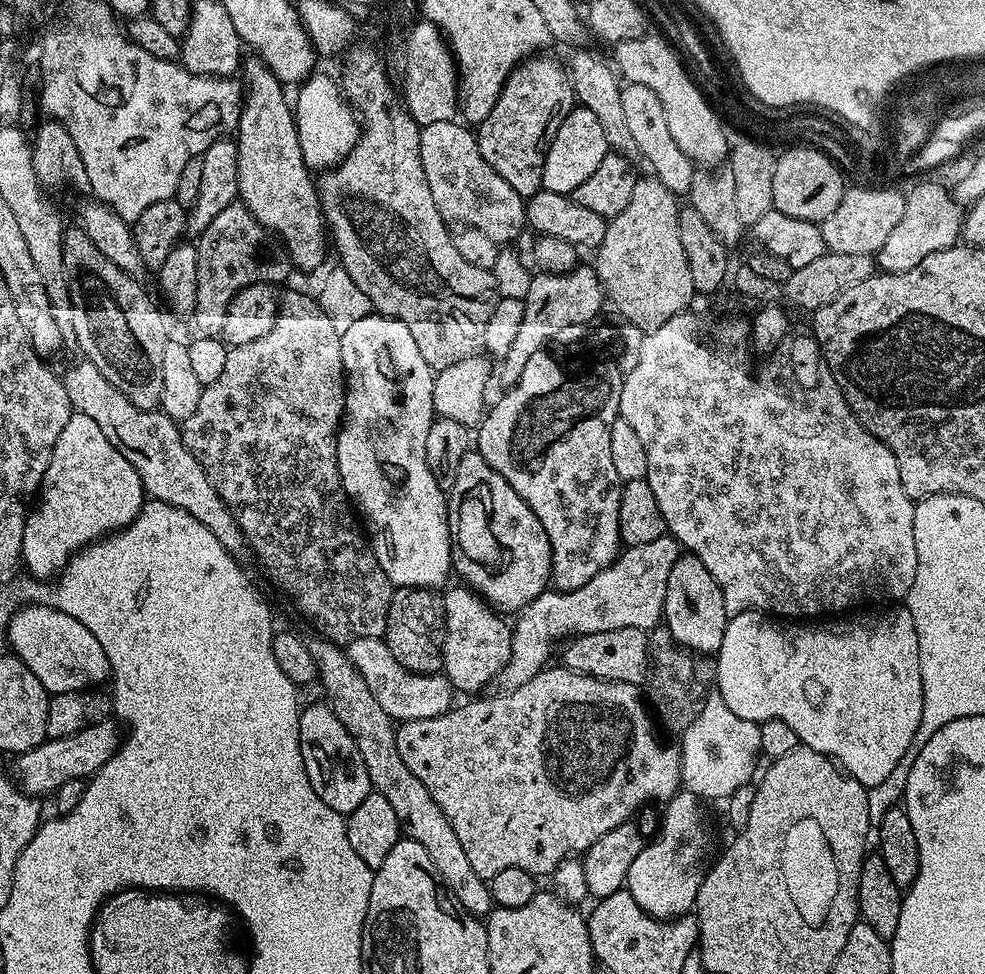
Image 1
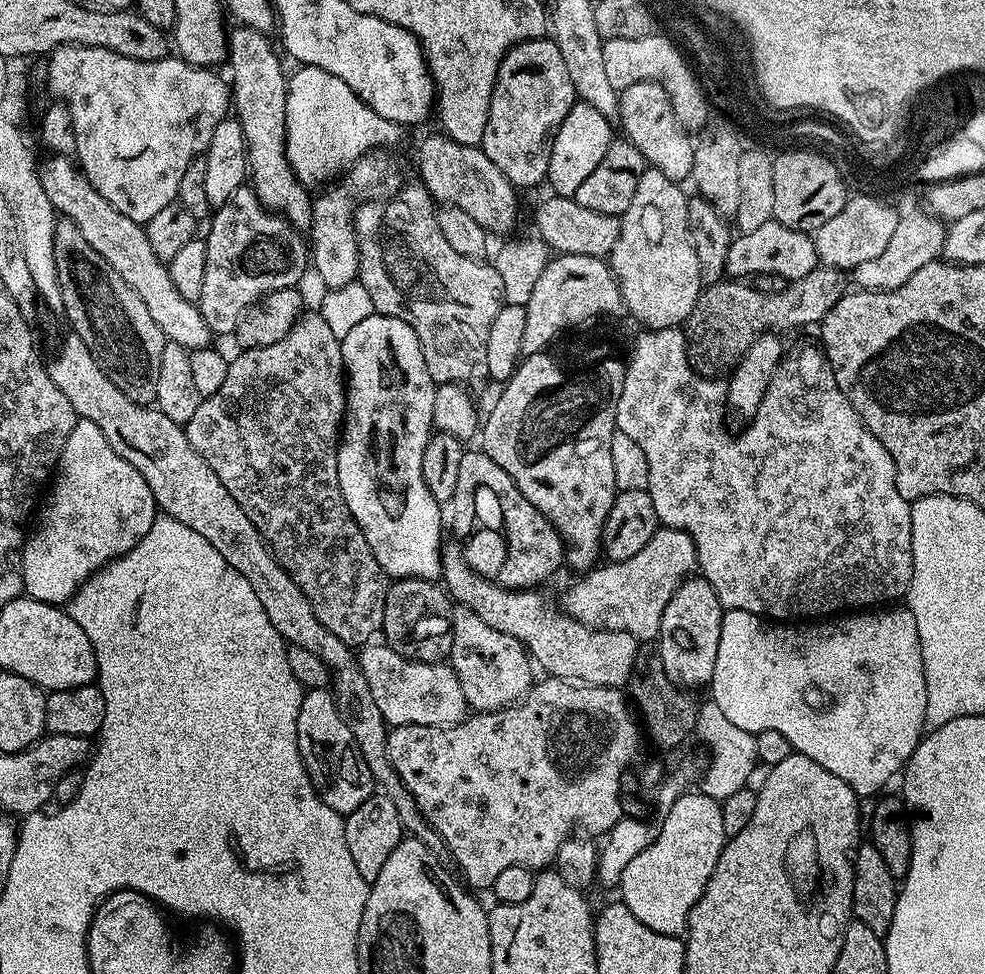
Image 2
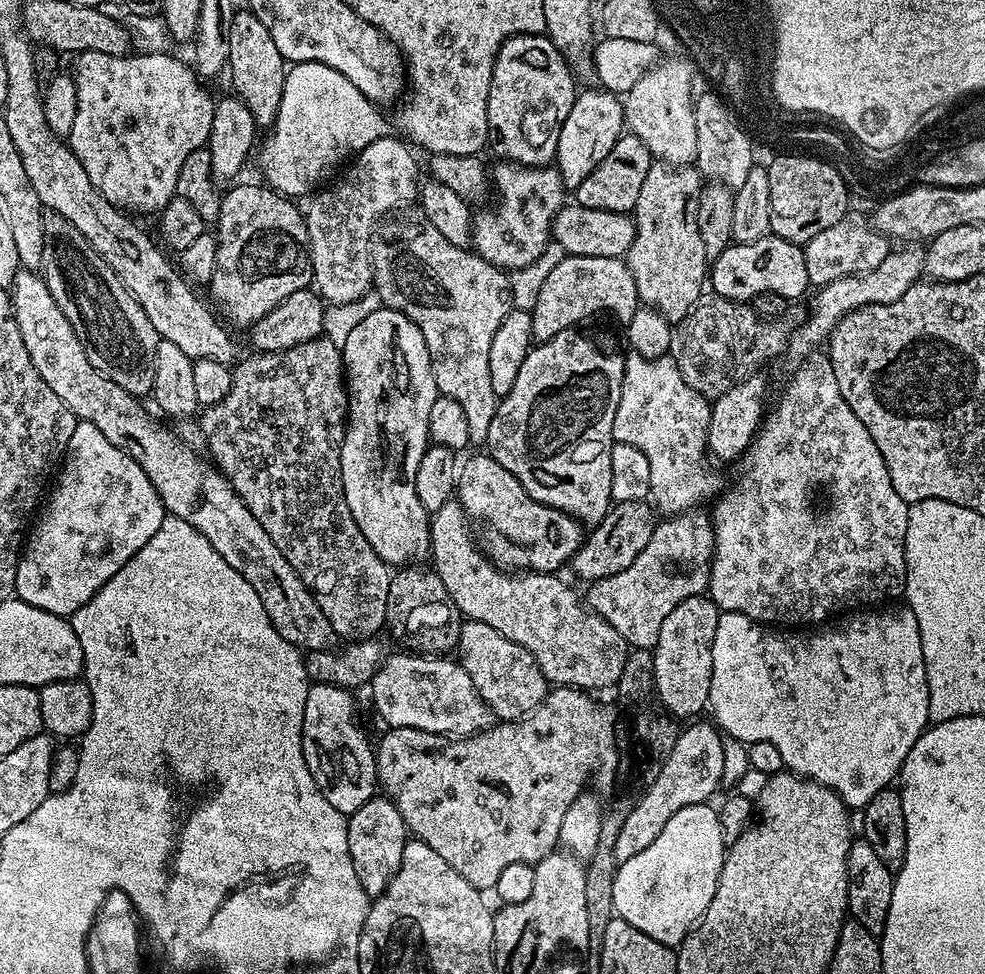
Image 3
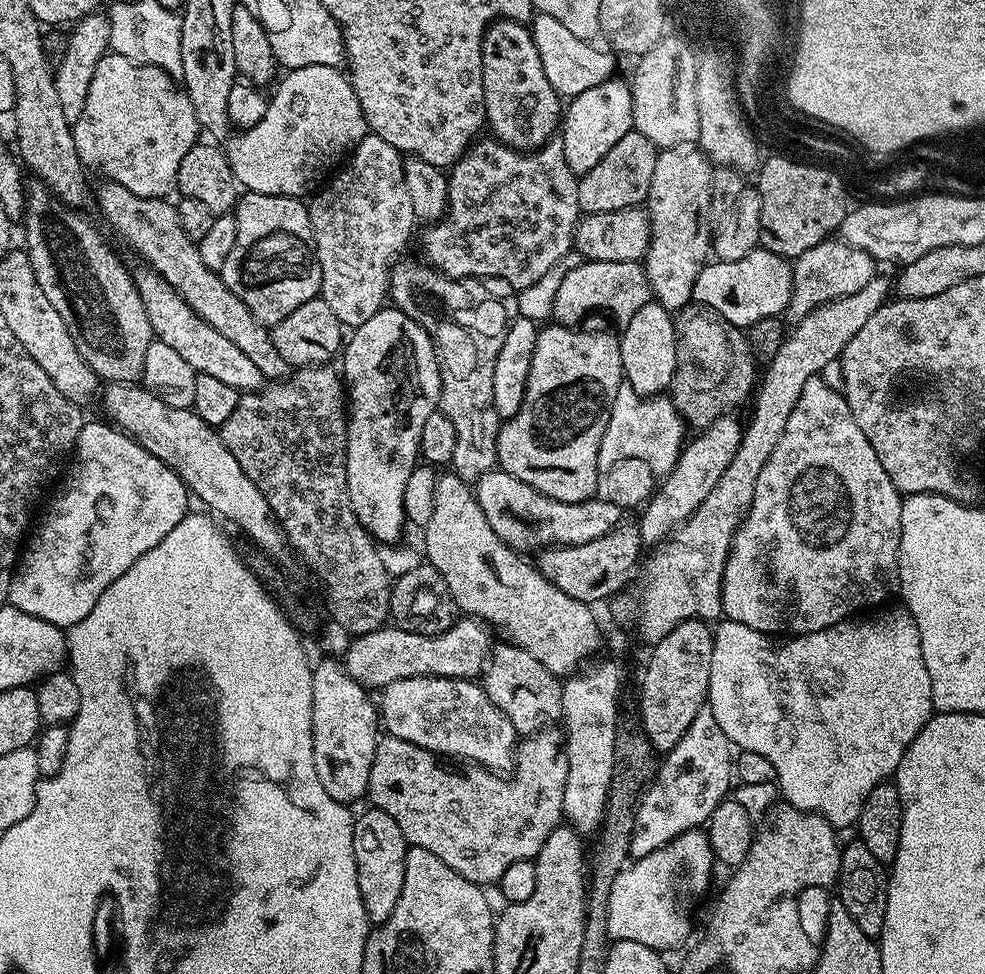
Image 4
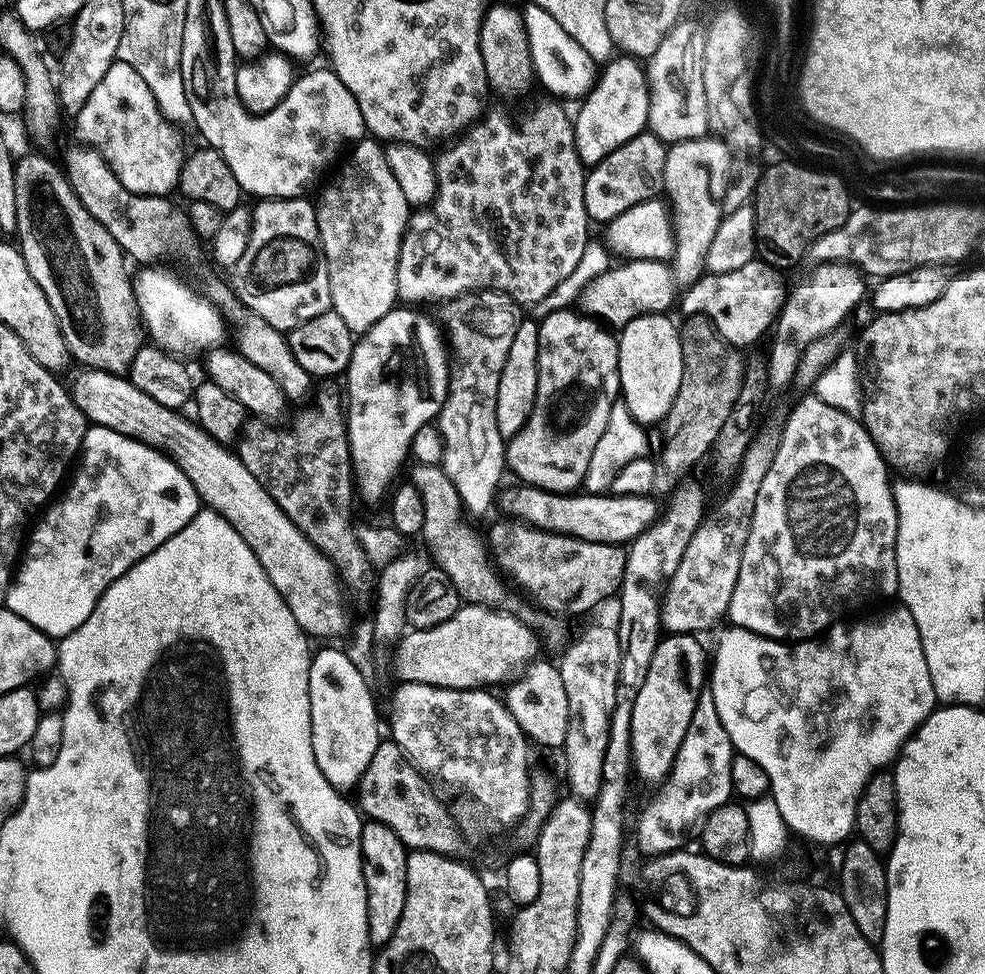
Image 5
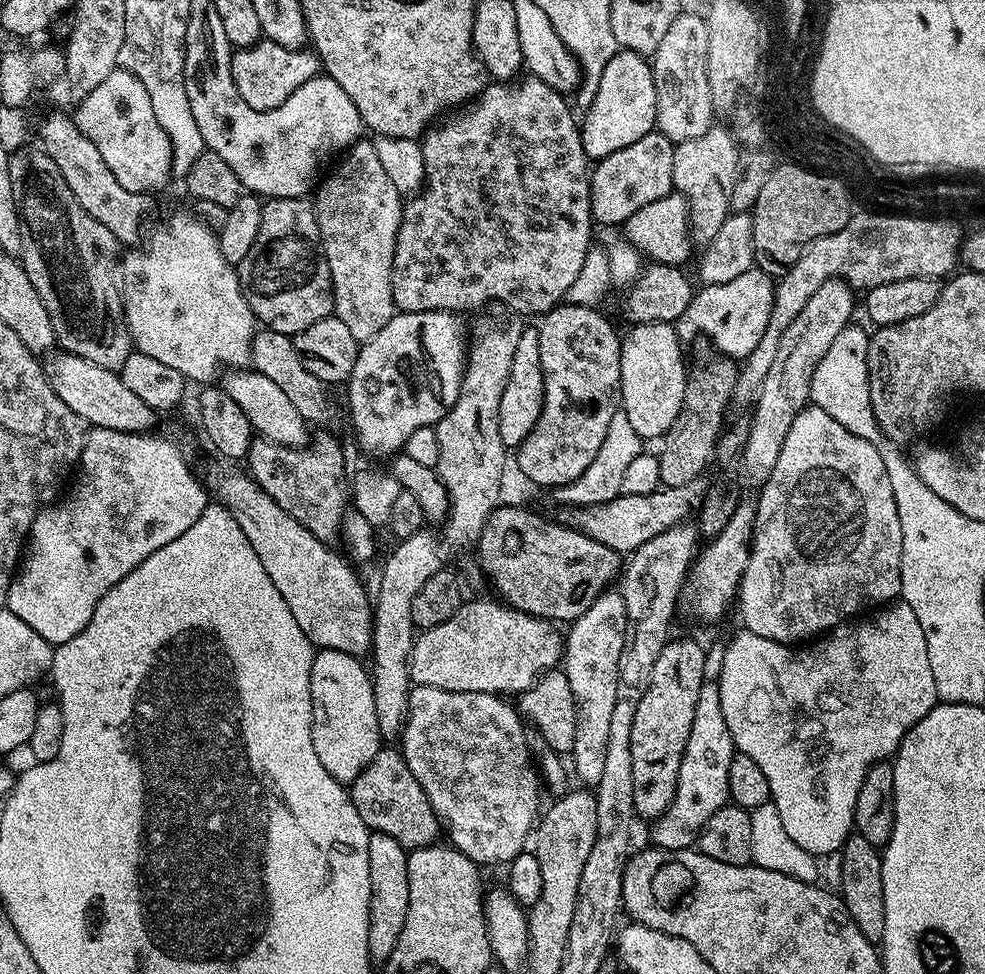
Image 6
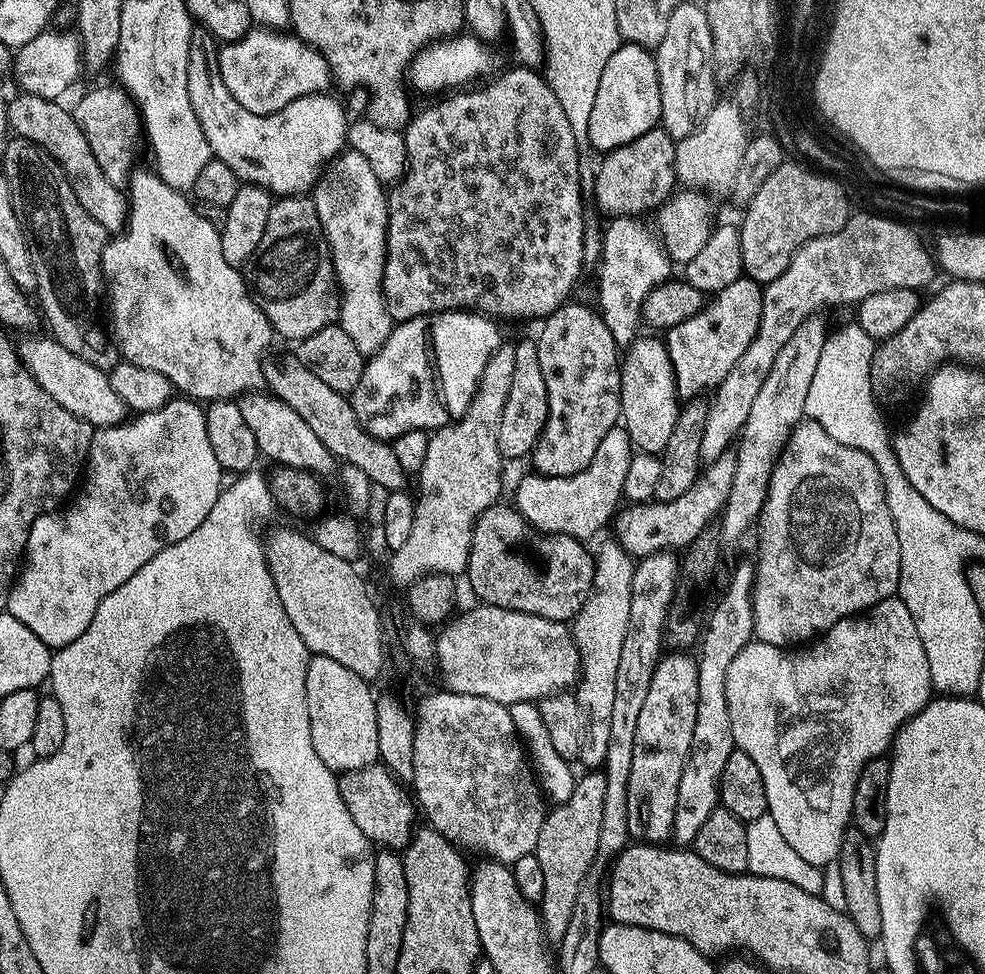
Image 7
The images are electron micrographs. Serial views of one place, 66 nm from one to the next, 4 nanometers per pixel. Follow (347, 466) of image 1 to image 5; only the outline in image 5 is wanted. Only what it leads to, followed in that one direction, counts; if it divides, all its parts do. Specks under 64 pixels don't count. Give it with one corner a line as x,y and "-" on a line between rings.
397,306
392,309
391,312
388,312
386,314
386,318
378,318
378,322
374,322
374,326
370,326
370,330
366,333
363,333
353,343
352,346
352,357
350,358
350,362
348,363
347,369
346,369
346,377
348,376
348,396
346,392
346,419
348,422
348,449
350,450
350,454
352,455
352,475
354,477
354,484
355,487
358,489
359,495
360,492
362,495
365,496
368,500
380,500
389,495
390,489
393,487
392,479
395,478
396,475
400,472
400,467
404,464
404,459
407,461
409,459
410,453
412,451
412,443
414,442
414,434
418,434
418,430
422,430
422,426
426,426
427,424
433,423
439,417
440,414
440,407
444,405
444,399
448,397
448,377
450,375
450,356
449,353
446,351
446,340
445,337
442,335
441,329
440,332
438,329
436,329
436,324
434,321
431,320
428,316
423,316
420,312
414,312
418,310
413,310
411,307
408,306

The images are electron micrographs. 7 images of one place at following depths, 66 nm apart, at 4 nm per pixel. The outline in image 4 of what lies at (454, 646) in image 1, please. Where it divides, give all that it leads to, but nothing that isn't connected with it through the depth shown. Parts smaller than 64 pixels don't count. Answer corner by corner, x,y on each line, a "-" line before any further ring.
508,642
503,643
495,645
482,673
483,690
504,719
515,726
517,733
531,734
541,731
545,723
544,716
548,722
552,722
555,716
557,718
561,715
561,681
524,648
517,648

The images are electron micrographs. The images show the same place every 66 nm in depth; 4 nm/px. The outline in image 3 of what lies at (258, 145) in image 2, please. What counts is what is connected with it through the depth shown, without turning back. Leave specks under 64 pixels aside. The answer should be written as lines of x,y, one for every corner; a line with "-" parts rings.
250,10
233,11
230,22
230,54
227,75
232,75
231,91
250,106
257,129
271,129
282,103
282,92
286,75
286,61
270,38
270,30

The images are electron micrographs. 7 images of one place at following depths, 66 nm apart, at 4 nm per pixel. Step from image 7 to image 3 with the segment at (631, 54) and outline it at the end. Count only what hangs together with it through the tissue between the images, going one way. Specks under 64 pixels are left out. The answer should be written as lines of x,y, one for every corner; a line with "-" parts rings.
596,86
589,92
581,91
577,95
574,106
570,106
570,114
566,114
566,122
562,122
562,134
558,134
554,161
565,189
575,190
584,181
586,174
590,174
590,170
594,170
594,166
610,154
614,142
618,142
625,128
624,106
619,95

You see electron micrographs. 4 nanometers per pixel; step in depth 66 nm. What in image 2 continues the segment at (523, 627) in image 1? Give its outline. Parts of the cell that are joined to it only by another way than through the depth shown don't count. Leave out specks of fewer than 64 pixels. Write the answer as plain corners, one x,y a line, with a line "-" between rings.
662,526
654,538
650,538
650,542
634,554
634,558
601,563
583,578
577,579
580,581
570,585
564,596
562,610
591,628
625,632
637,642
655,641
660,635
666,602
670,602
680,583
693,575
697,568
696,547
690,534

